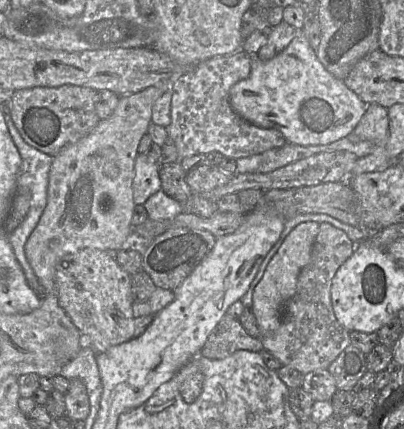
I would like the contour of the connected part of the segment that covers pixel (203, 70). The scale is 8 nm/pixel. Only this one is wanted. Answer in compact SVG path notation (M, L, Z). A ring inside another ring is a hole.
M243 50L217 56L200 62L192 70L178 77L172 84L170 124L166 127L168 138L173 140L178 158L219 152L225 158L237 160L251 157L271 149L279 149L287 142L282 133L272 128L261 128L241 118L231 107L229 91L237 82L246 79L251 72L253 57Z

